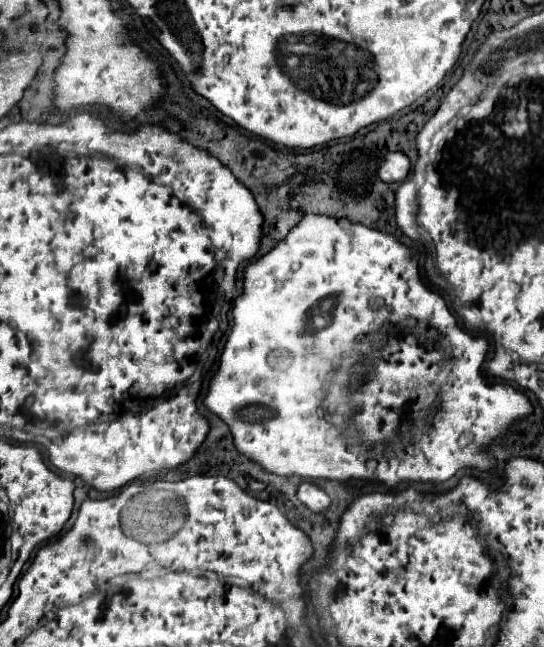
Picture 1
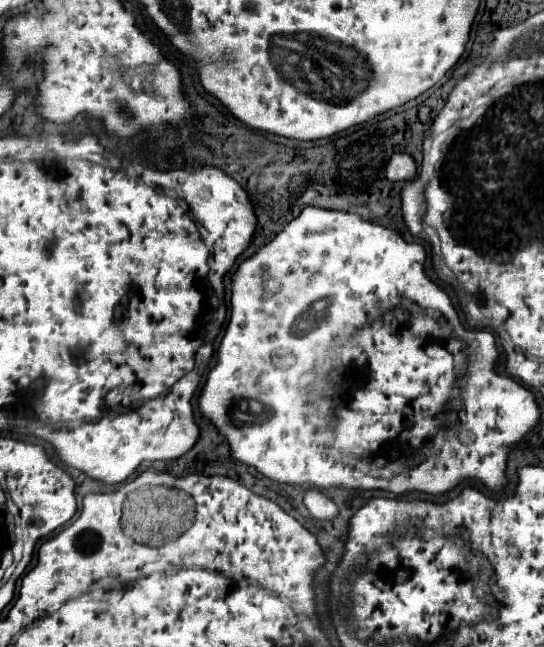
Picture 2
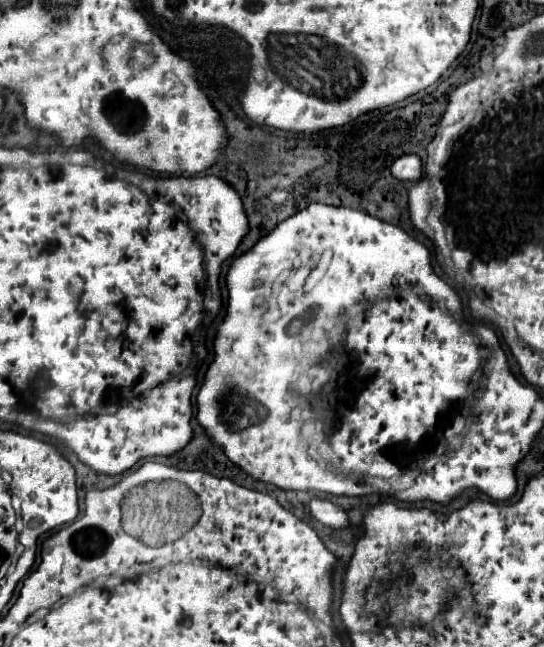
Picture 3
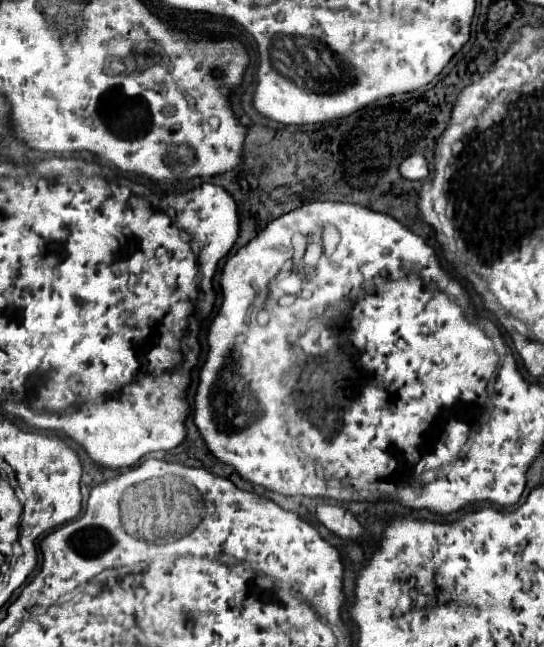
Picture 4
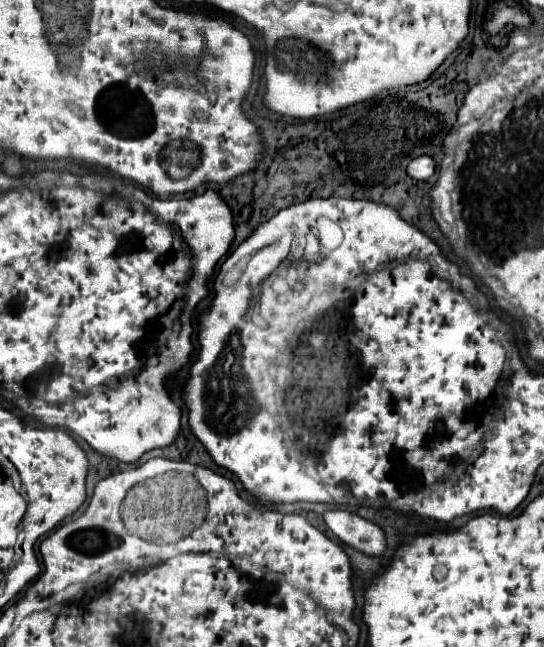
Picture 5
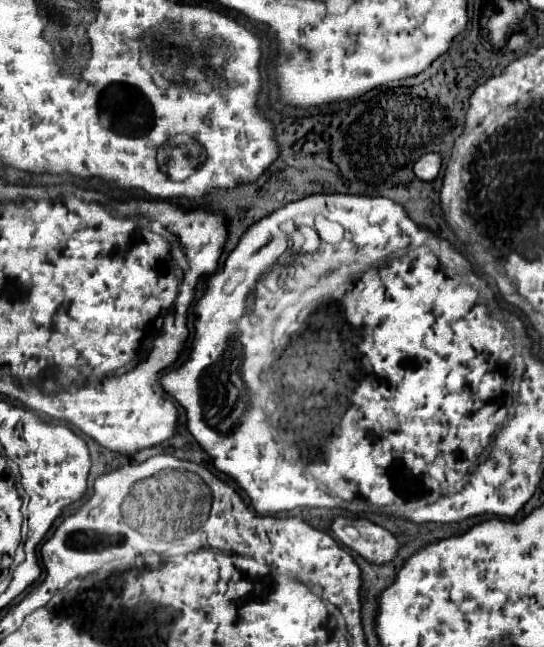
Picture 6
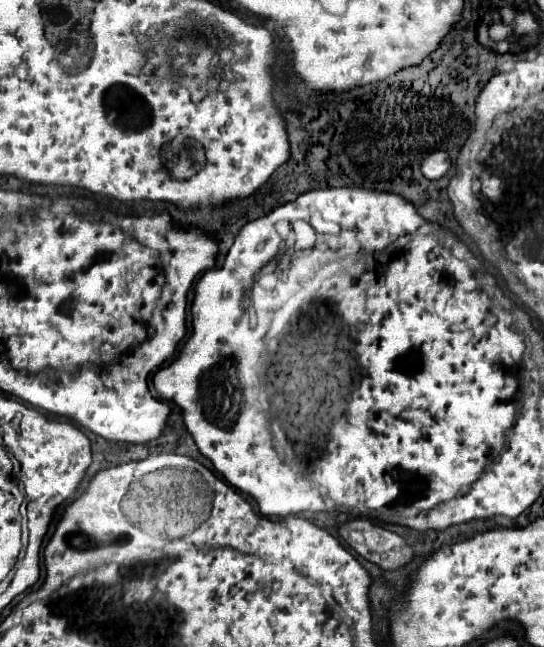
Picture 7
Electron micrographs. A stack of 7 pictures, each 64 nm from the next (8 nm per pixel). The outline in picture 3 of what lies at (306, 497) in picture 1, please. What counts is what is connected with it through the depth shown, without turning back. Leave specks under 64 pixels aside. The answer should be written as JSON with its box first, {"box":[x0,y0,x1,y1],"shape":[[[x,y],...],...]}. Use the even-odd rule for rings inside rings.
{"box":[308,498,348,530],"shape":[[[312,498],[310,504],[308,504],[308,508],[310,508],[310,514],[312,514],[318,522],[322,522],[322,524],[326,524],[326,526],[330,526],[330,528],[340,530],[340,528],[346,528],[346,526],[348,526],[348,516],[346,516],[346,512],[344,512],[340,506],[332,504],[330,500]]]}

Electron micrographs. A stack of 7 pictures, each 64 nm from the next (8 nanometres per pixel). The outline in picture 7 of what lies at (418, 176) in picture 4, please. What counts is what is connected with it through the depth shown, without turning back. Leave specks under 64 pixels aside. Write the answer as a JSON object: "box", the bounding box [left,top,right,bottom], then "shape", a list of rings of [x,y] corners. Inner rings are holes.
{"box":[420,152,450,180],"shape":[[[432,152],[432,156],[426,156],[420,164],[420,172],[428,180],[438,180],[450,170],[450,158],[446,152]]]}

